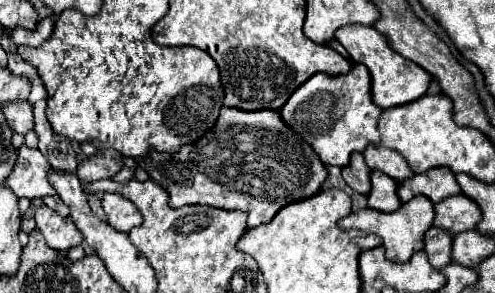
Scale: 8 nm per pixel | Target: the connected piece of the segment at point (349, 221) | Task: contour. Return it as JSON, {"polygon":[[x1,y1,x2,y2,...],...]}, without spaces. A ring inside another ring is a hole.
{"polygon":[[419,195,419,197,413,197,409,203,403,203,393,213,381,213,381,211,367,207,367,209,361,209,357,213,351,213,351,215,339,219,337,225,343,227,343,229,361,229,361,231,367,231,367,233,375,233,383,239,385,255,391,261,409,261,413,253,423,249,423,237,425,237,427,229,433,225,433,217,435,217,433,203,427,201,427,197]]}

